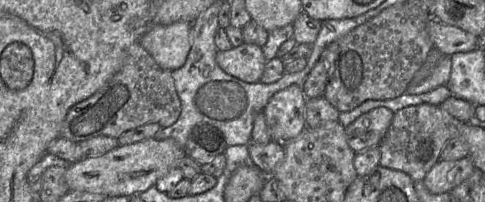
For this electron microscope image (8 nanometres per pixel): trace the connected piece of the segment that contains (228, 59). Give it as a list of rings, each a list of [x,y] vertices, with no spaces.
[[[243,43],[230,50],[218,51],[216,62],[227,74],[244,82],[259,82],[265,69],[265,59],[262,47]]]

